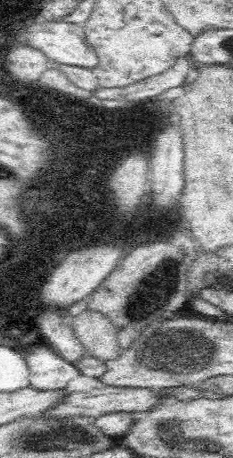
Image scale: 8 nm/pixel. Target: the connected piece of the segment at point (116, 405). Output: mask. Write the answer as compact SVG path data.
M98 386L88 392L74 391L64 404L50 410L52 415L84 415L92 418L112 411L146 413L160 400L150 388L116 388Z

